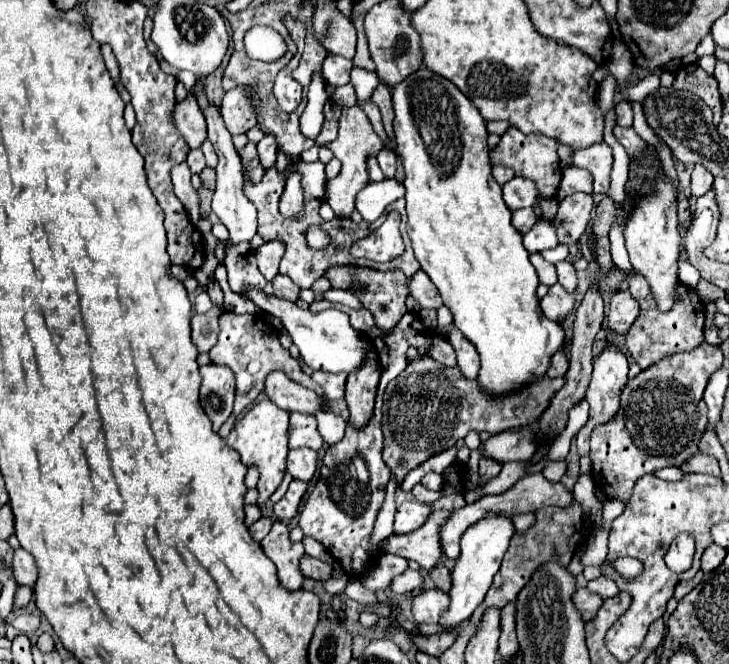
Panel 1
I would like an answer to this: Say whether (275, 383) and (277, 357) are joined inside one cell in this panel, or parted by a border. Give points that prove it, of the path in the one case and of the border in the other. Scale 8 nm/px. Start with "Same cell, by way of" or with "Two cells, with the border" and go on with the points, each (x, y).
Two cells, with the border (263, 394), (268, 374), (271, 374), (274, 370), (284, 371), (294, 382), (298, 382), (298, 384), (311, 388), (316, 392), (320, 397), (321, 410)

